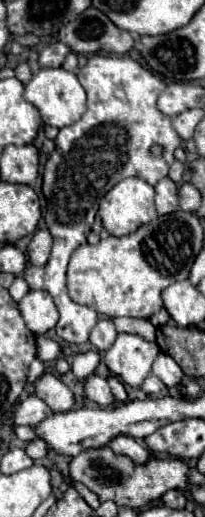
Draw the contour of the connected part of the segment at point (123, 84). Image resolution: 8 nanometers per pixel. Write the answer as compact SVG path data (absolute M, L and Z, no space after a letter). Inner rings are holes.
M93 54L85 68L81 68L79 82L87 92L87 112L79 122L59 130L55 138L57 148L47 158L43 174L43 194L47 200L45 222L53 236L51 258L45 266L25 268L23 274L31 290L45 290L53 296L59 308L55 332L71 344L87 342L89 332L97 324L97 312L93 308L83 308L67 296L65 272L73 250L87 242L99 200L127 176L139 176L151 186L157 184L167 176L175 160L173 150L181 146L171 118L157 108L157 98L167 86L165 80L131 56ZM153 144L165 146L163 156L151 156L149 148Z

